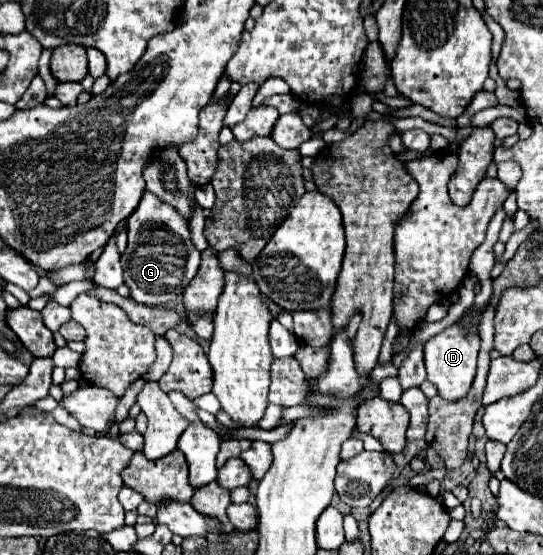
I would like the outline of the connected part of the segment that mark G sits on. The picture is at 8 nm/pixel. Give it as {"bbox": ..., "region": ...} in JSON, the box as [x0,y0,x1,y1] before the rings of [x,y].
{"bbox":[121,190,201,306],"region":[[[143,190],[141,202],[129,216],[129,244],[121,256],[125,284],[131,288],[131,298],[145,306],[163,306],[175,300],[185,286],[195,278],[201,254],[191,242],[189,220],[171,204],[161,204],[153,192]]]}

